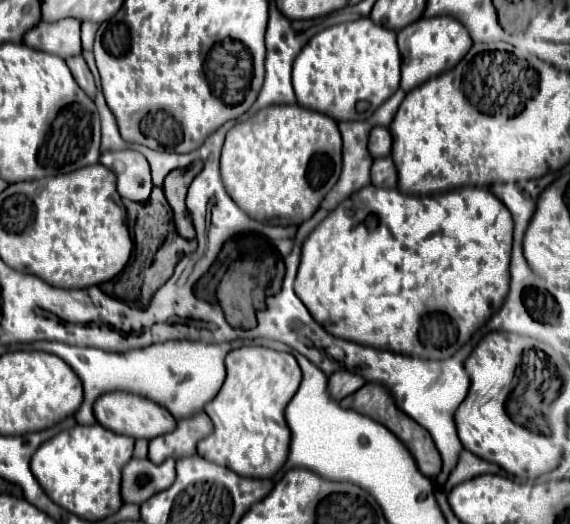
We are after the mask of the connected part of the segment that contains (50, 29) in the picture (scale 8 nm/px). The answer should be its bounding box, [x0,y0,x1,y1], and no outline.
[23,17,81,59]

